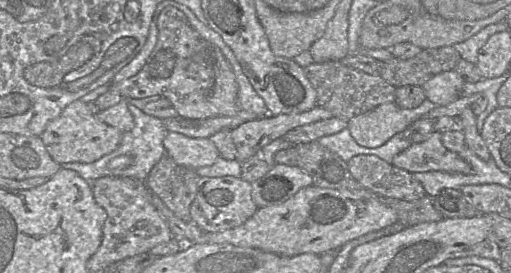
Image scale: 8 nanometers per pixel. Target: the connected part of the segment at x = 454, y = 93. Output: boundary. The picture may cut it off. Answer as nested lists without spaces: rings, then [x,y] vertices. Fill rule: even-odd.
[[[445,71],[435,75],[422,85],[426,98],[442,106],[453,102],[461,96],[464,79],[455,71]]]

